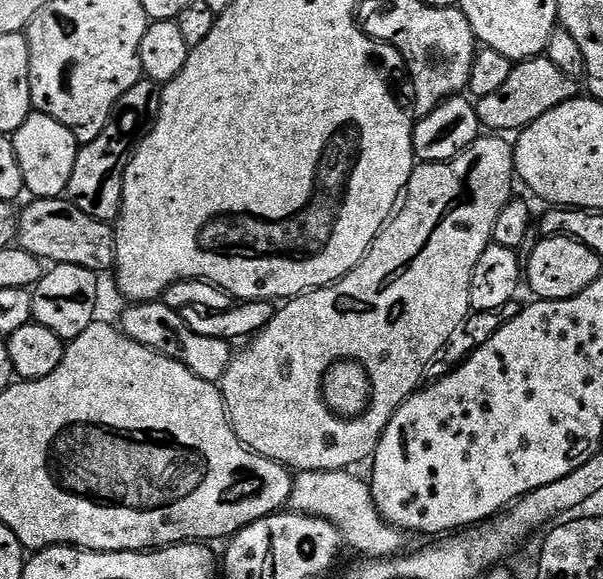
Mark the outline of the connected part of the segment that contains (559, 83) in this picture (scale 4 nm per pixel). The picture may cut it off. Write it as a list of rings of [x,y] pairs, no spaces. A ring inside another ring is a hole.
[[[545,55],[536,56],[533,60],[514,63],[511,78],[507,78],[499,90],[476,101],[477,113],[486,129],[497,134],[516,134],[535,122],[535,118],[543,118],[547,110],[555,110],[555,106],[563,106],[563,102],[578,99],[577,87],[578,81],[563,74],[563,70],[558,70],[555,62],[551,62]]]

